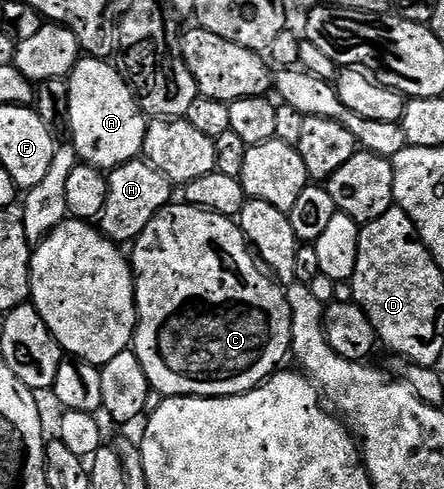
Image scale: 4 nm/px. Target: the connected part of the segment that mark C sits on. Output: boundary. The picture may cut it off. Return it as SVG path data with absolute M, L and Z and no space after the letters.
M172 203L166 205L164 209L149 223L149 227L145 227L145 231L141 231L141 235L133 243L135 249L129 253L129 260L133 270L135 279L135 311L137 320L135 323L135 340L133 342L133 351L137 355L137 359L141 359L141 367L145 367L145 375L149 379L152 389L163 393L164 398L168 397L232 397L233 395L241 395L247 393L251 389L255 389L258 385L263 384L272 373L280 368L279 365L291 353L291 308L287 302L286 292L264 270L261 268L260 262L253 256L252 250L249 248L247 241L243 238L243 232L239 230L238 224L232 218L222 217L216 213L210 213L204 209L198 209L196 205L188 205L186 203Z

